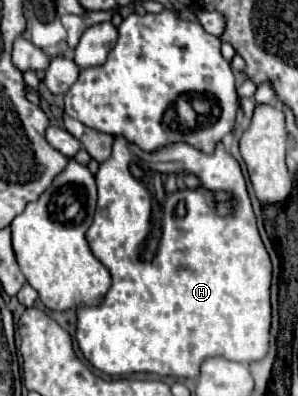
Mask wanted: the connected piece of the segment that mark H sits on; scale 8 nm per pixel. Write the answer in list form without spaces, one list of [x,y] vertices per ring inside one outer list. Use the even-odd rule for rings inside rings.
[[[118,135],[118,137],[114,137],[110,159],[102,161],[98,167],[98,173],[96,173],[98,205],[96,205],[94,221],[92,221],[90,229],[86,231],[86,241],[90,245],[92,253],[96,255],[96,259],[100,259],[100,263],[104,263],[104,267],[110,271],[112,285],[110,285],[106,297],[98,305],[82,305],[76,309],[76,341],[78,341],[82,355],[98,371],[112,377],[122,377],[128,373],[156,373],[161,377],[186,377],[186,379],[198,377],[200,363],[206,357],[224,357],[224,359],[240,361],[240,363],[252,363],[252,361],[262,359],[268,353],[268,341],[270,341],[272,265],[270,265],[270,257],[268,257],[264,243],[256,229],[256,217],[252,213],[250,197],[246,191],[246,181],[242,177],[238,161],[224,149],[222,143],[216,145],[214,153],[210,153],[210,155],[188,143],[170,143],[158,151],[146,153],[146,157],[154,157],[154,161],[166,161],[166,163],[154,163],[154,161],[140,159],[136,153],[130,151],[128,141]],[[170,177],[174,177],[174,185],[188,185],[188,179],[198,179],[198,183],[196,183],[198,187],[196,189],[186,187],[186,189],[176,189],[172,193],[166,193],[166,185],[172,183],[172,181],[168,181]],[[214,191],[224,191],[230,197],[230,209],[226,213],[220,213],[218,203],[214,199]]]

